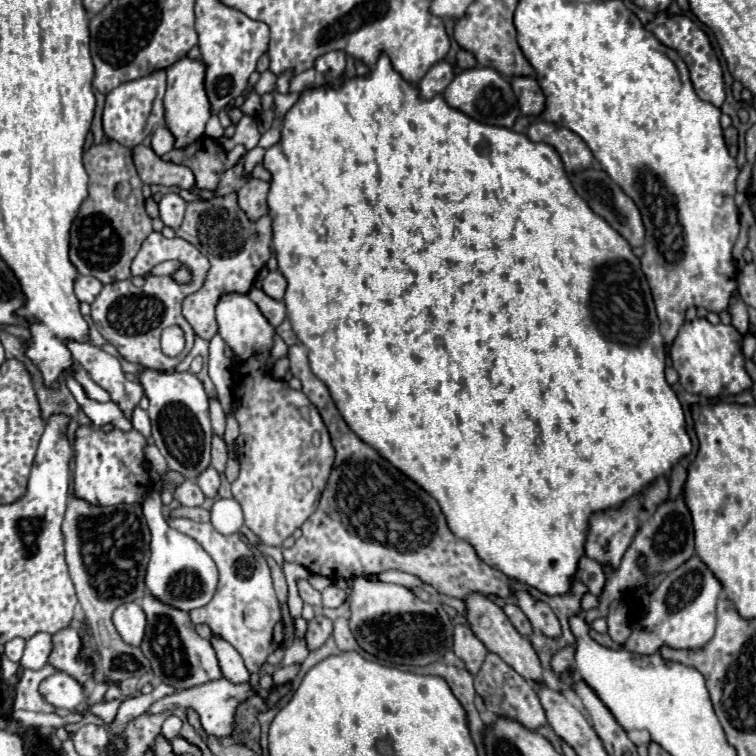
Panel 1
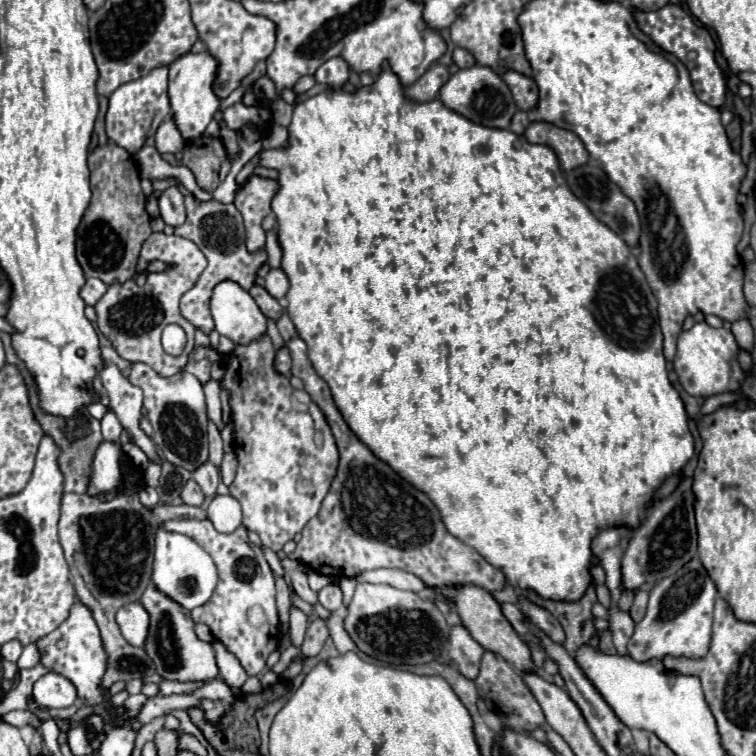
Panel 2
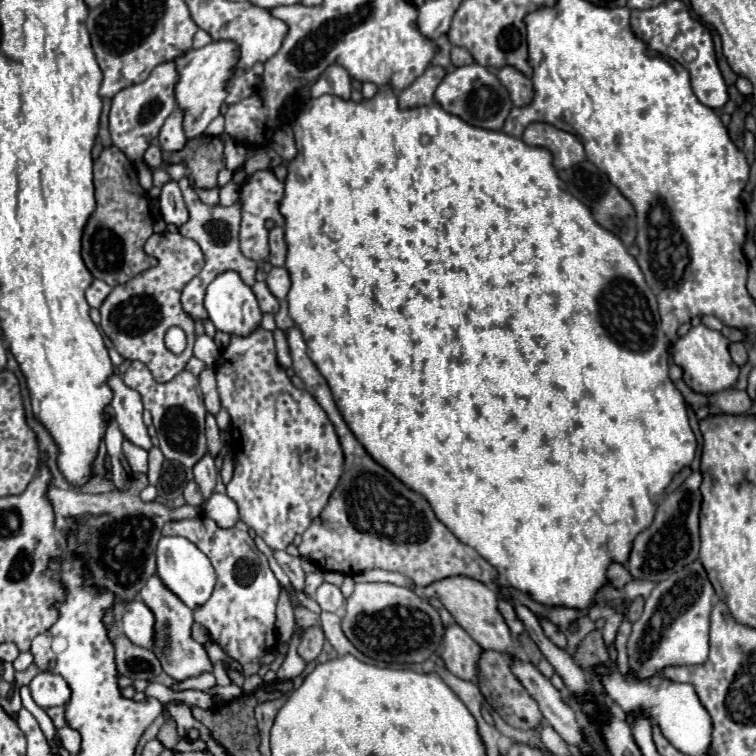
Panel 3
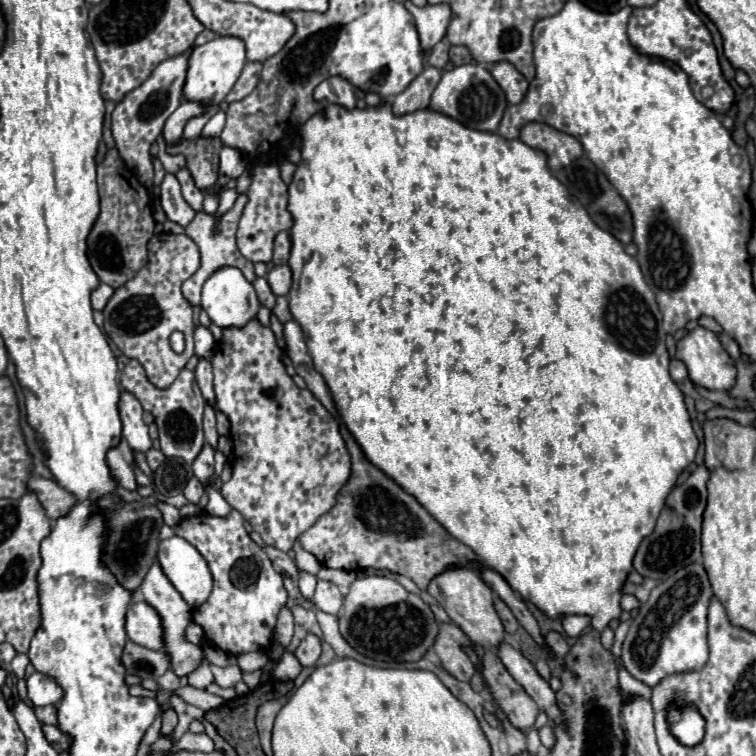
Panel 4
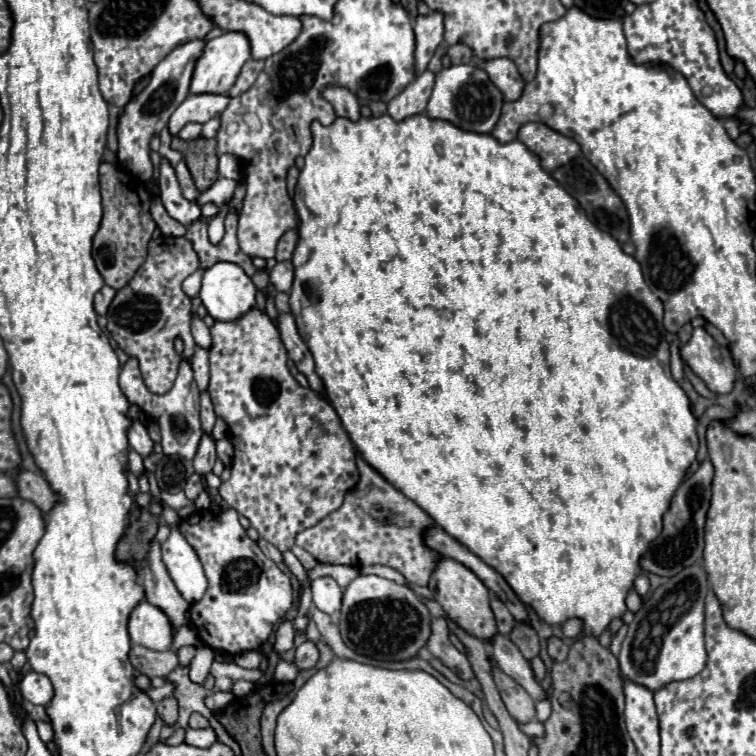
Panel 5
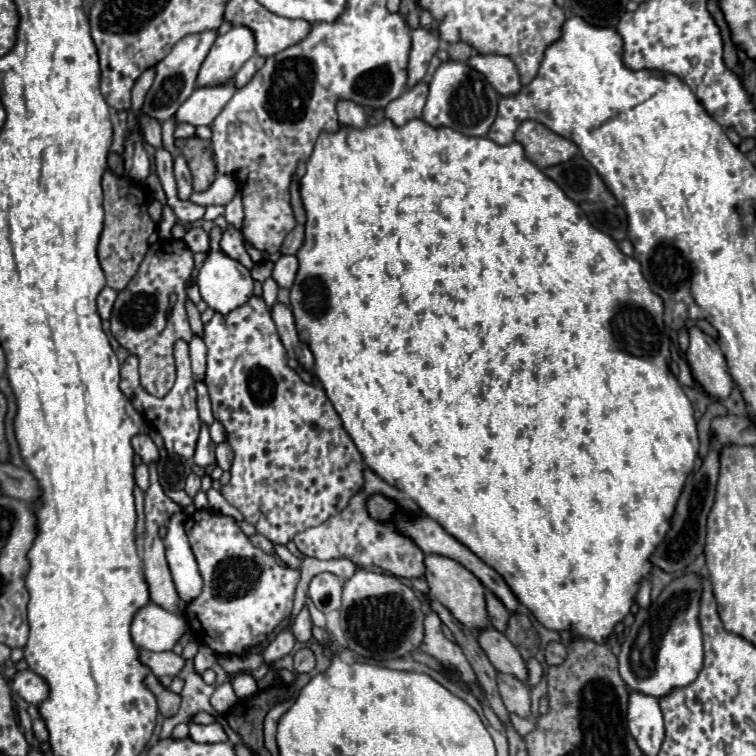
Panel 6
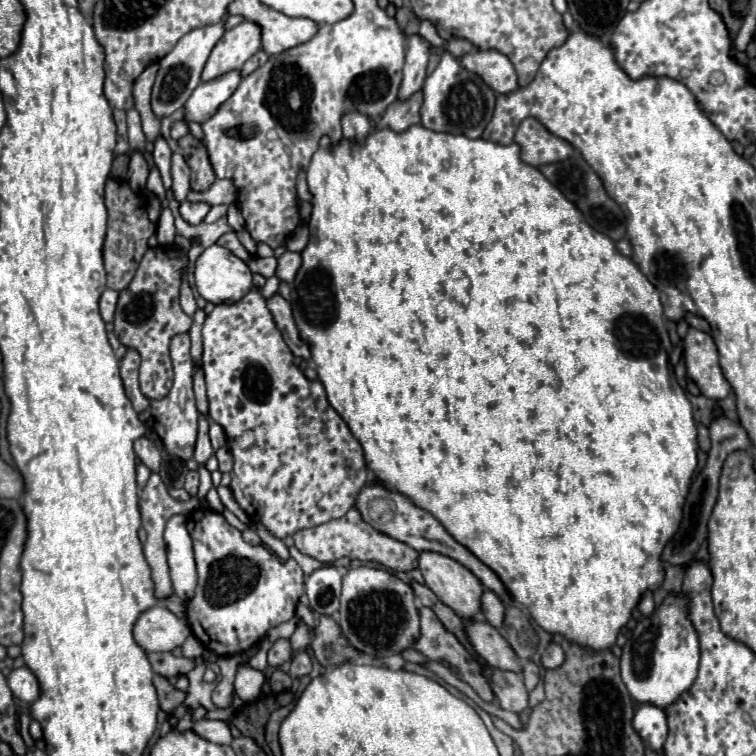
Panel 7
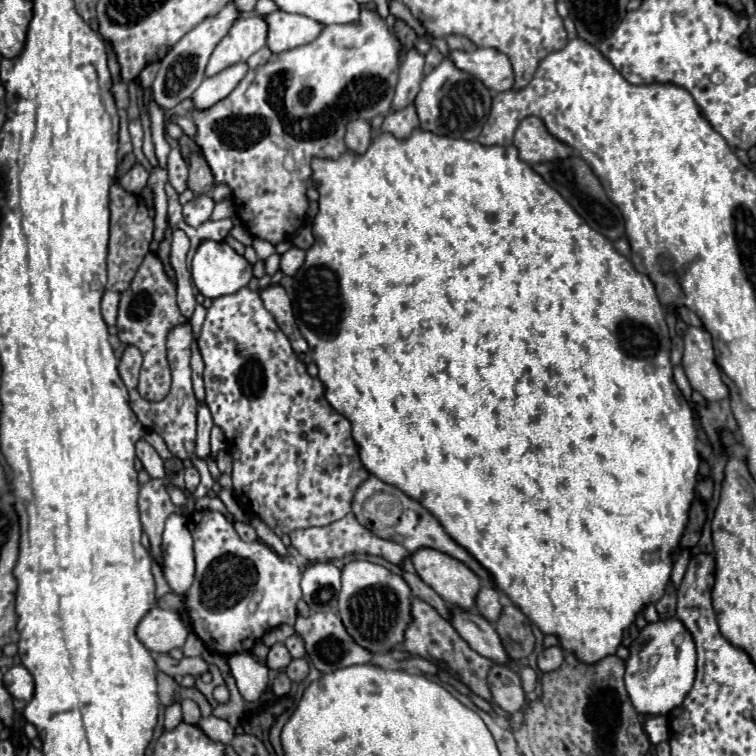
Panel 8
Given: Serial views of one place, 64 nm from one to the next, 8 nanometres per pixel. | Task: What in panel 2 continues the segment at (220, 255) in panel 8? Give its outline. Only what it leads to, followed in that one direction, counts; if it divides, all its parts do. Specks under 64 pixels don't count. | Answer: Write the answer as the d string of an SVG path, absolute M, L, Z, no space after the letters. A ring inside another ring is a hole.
M230 280L214 288L210 308L216 332L230 338L234 344L246 346L266 334L266 316L260 312L254 298Z

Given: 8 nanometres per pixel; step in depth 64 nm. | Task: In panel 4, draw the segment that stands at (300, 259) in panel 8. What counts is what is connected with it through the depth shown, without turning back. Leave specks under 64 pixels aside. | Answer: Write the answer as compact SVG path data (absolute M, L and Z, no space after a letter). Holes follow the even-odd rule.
M288 264L274 266L268 272L266 280L268 280L268 284L276 296L286 296L290 292L290 286L292 286L292 272L290 272Z

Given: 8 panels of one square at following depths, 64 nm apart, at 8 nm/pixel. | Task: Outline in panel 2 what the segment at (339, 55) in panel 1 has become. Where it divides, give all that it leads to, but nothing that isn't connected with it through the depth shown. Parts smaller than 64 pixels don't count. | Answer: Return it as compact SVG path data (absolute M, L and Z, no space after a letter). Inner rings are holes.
M334 56L330 60L326 60L318 70L316 70L316 82L328 84L330 88L342 88L342 84L348 80L348 64L344 62L344 58Z

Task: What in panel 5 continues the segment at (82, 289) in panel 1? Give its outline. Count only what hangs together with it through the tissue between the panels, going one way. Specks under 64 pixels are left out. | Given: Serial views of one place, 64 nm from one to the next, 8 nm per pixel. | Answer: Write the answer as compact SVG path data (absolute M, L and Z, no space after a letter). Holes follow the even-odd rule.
M104 286L104 288L94 296L94 310L96 310L98 314L102 314L102 316L104 316L114 296L116 296L116 290L114 290L114 288Z

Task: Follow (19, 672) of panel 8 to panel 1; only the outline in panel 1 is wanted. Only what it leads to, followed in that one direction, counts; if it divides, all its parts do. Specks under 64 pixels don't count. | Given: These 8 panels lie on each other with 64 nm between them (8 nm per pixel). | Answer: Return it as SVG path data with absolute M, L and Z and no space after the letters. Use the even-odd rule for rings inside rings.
M56 672L54 676L46 678L40 686L40 692L50 704L64 710L74 710L86 700L84 686L66 672Z

